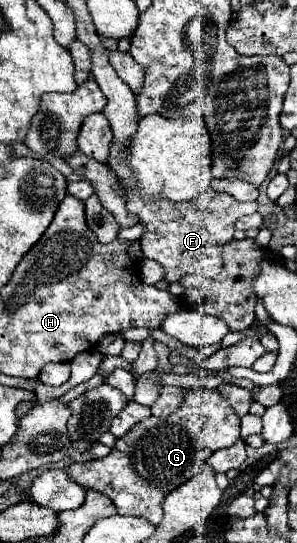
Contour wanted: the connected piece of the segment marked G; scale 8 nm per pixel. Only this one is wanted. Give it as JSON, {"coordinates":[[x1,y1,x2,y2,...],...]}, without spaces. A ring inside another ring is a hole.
{"coordinates":[[189,388,183,406,167,418,147,418,135,424,127,436,117,440,107,458,71,464,65,472,81,482,83,488,95,488,107,494,119,514,147,518,153,526,163,520,163,498,195,476,203,462,219,448,229,448,239,440,239,416,227,400,215,390],[141,440,141,448,139,448],[141,458,141,472,139,472]]}

